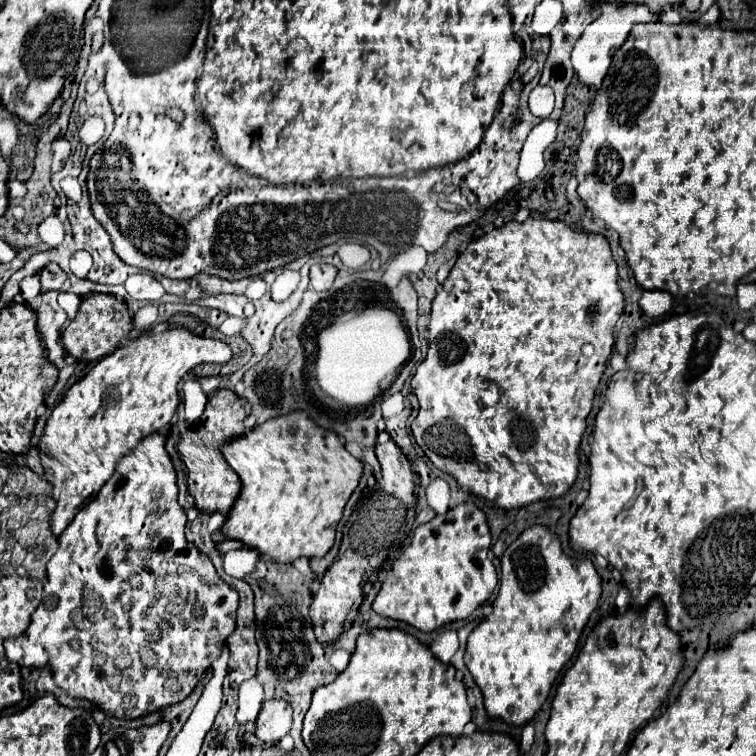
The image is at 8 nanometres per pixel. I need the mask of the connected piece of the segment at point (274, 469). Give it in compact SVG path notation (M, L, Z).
M291 412L289 416L267 420L243 436L225 442L221 452L241 480L241 492L221 526L225 538L239 540L249 548L255 548L261 556L269 556L281 564L289 564L301 556L321 558L329 552L335 542L335 528L343 516L343 508L363 474L361 460L345 450L335 432L319 428L305 412Z

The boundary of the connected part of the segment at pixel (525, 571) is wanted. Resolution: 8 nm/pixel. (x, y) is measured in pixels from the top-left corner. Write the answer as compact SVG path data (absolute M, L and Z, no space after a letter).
M545 526L525 530L503 554L499 596L493 602L493 612L469 636L465 650L465 666L479 686L489 718L501 718L511 726L529 724L547 700L551 686L573 658L579 636L597 608L601 596L601 578L593 562L573 562L563 554L557 534Z

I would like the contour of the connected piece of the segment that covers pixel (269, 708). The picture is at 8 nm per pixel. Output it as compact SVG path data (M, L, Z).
M265 700L255 722L255 736L261 742L275 744L291 730L291 706L283 700Z

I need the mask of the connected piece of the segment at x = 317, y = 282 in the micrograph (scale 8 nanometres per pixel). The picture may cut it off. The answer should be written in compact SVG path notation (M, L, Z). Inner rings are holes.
M317 262L311 266L311 282L309 282L309 288L315 290L315 292L327 292L331 286L333 286L333 280L337 276L337 270L335 266L331 264L325 264L325 262Z

